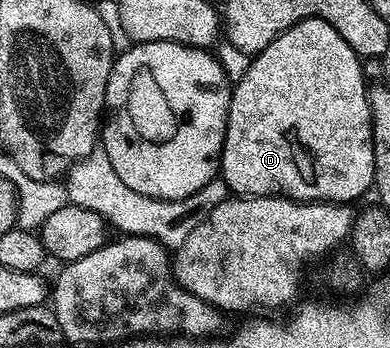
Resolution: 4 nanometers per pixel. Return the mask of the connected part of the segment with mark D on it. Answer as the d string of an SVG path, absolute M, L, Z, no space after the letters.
M307 17L274 39L261 53L251 58L248 70L240 77L240 82L232 85L232 98L228 108L228 122L224 136L224 150L220 156L219 176L228 184L229 190L237 197L290 197L293 201L331 201L333 203L356 203L367 189L373 188L374 175L374 143L372 142L372 111L368 102L369 82L364 76L361 58L320 17Z

